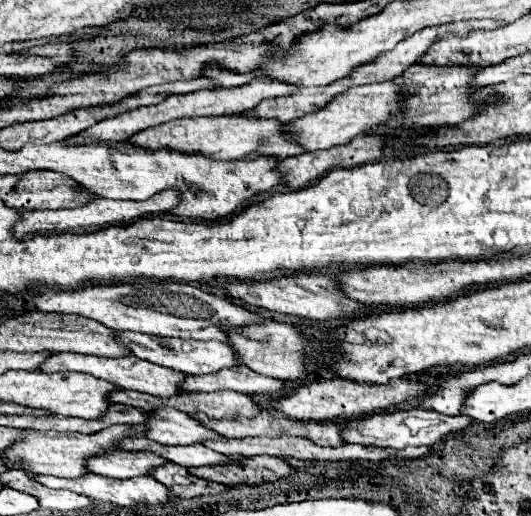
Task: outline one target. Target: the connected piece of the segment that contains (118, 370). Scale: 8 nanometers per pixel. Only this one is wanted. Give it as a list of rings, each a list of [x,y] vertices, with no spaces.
[[[53,353],[43,365],[41,371],[45,373],[55,373],[55,371],[77,371],[77,373],[87,373],[97,379],[113,381],[121,389],[133,389],[141,393],[149,393],[155,397],[175,397],[185,393],[181,389],[181,381],[185,381],[183,373],[177,373],[173,369],[165,369],[161,365],[153,365],[151,361],[141,361],[137,357],[121,357],[121,359],[111,359],[111,357],[95,357],[95,355],[79,355],[79,353]]]

